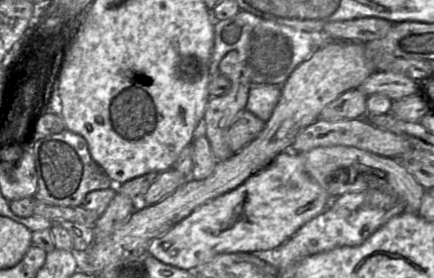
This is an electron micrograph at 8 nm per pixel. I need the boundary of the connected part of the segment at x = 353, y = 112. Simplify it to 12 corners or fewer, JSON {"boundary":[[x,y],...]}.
{"boundary":[[348,90],[326,105],[319,119],[363,118],[367,97]]}

